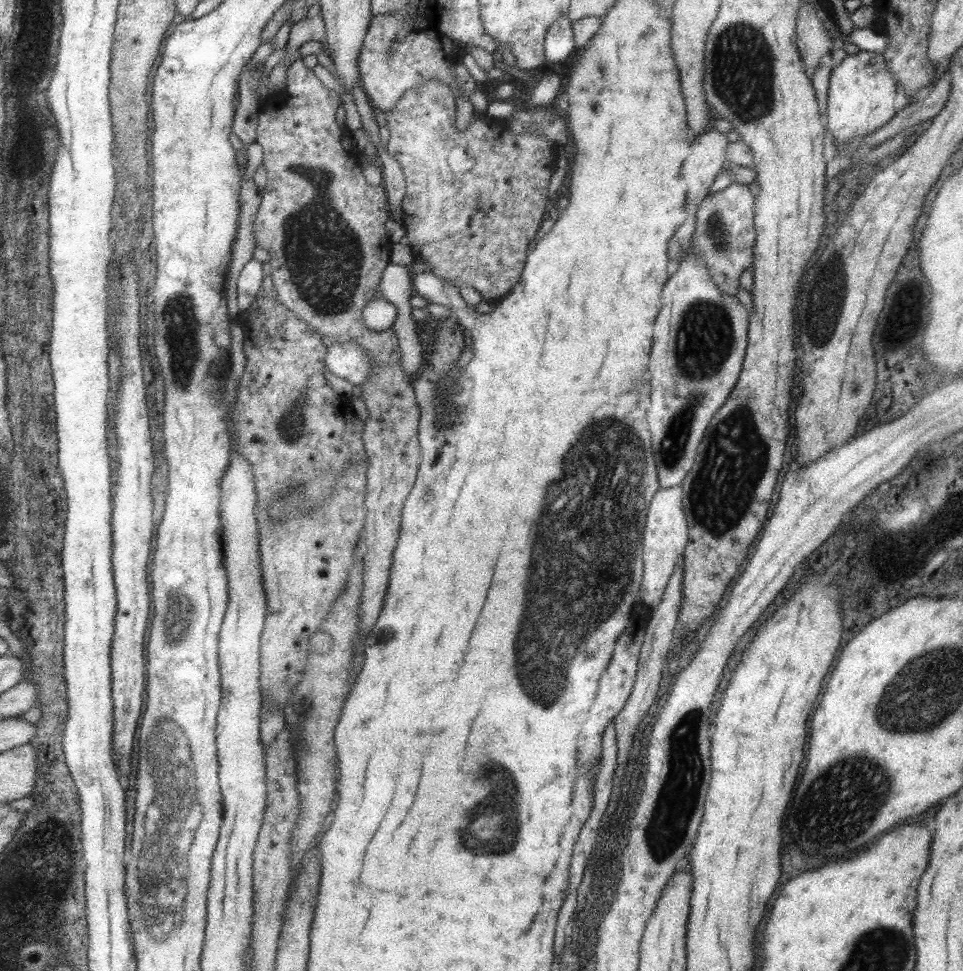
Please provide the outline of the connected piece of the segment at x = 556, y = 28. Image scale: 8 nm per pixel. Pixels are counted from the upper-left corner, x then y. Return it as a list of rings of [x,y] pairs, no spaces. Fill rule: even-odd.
[[[567,14],[556,23],[550,24],[545,36],[546,63],[562,64],[566,62],[575,48],[573,26]]]

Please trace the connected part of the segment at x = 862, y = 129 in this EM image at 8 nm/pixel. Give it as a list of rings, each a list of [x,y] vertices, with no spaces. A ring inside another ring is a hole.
[[[864,50],[846,55],[837,67],[833,67],[828,90],[827,129],[834,141],[838,144],[858,141],[858,138],[873,134],[886,122],[892,120],[897,113],[894,106],[897,86],[893,74],[888,70],[884,55],[876,51]]]

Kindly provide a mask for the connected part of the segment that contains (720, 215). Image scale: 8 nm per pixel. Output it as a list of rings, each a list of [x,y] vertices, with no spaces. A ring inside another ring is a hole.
[[[734,182],[724,190],[708,193],[696,211],[694,248],[700,260],[706,264],[714,284],[726,294],[735,295],[741,286],[740,275],[753,266],[753,246],[756,242],[754,207],[756,197],[742,182]]]

